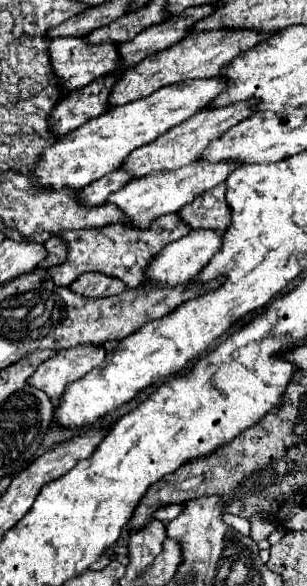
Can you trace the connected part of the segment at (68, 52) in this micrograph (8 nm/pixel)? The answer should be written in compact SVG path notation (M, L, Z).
M54 38L48 44L48 52L50 52L50 64L54 68L54 74L60 80L60 88L68 94L76 88L82 88L86 84L90 84L92 80L106 76L110 72L114 72L120 64L118 54L116 54L116 46L114 44L98 44L98 46L90 46L86 42L86 38Z

